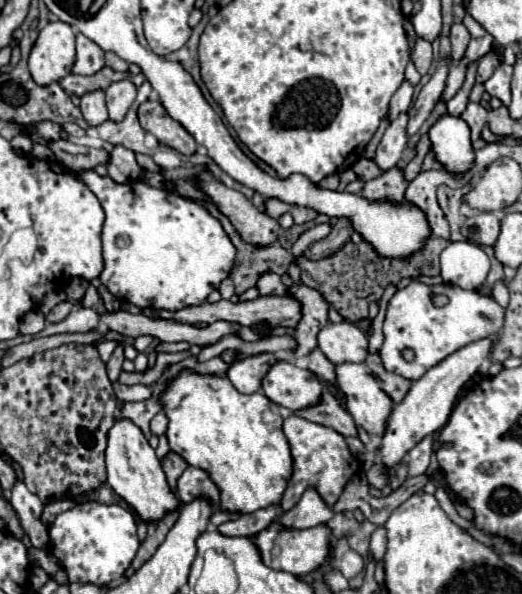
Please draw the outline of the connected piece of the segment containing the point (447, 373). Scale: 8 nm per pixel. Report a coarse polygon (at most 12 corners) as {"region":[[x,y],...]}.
{"region":[[494,340],[432,366],[394,406],[380,452],[394,468],[448,422]]}

